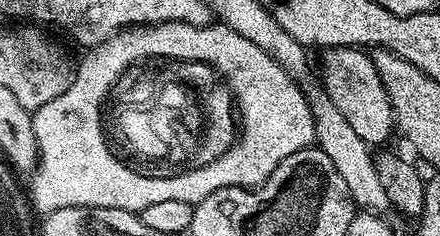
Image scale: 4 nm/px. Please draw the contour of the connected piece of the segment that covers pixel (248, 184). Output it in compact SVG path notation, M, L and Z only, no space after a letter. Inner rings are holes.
M170 20L164 24L139 26L111 36L86 55L83 61L78 61L69 90L57 94L53 102L45 102L31 118L39 147L37 171L30 177L31 194L29 190L29 200L36 213L85 206L120 208L138 214L145 206L156 202L197 205L222 188L256 188L277 170L281 158L289 158L289 154L297 154L297 150L316 143L311 102L308 93L299 89L300 81L288 74L261 46L222 22L186 24ZM155 52L185 60L215 60L215 64L231 76L236 90L227 90L227 97L244 112L247 124L243 124L243 134L233 136L236 153L211 165L207 172L191 172L191 176L179 176L179 180L139 180L139 176L123 172L123 168L103 152L103 140L99 140L99 100L128 61Z

